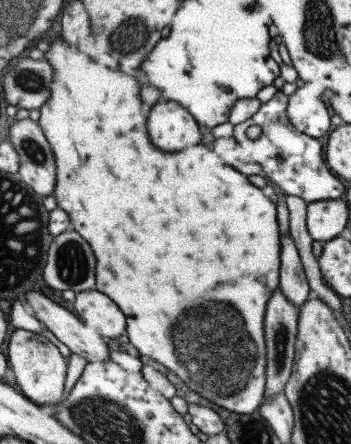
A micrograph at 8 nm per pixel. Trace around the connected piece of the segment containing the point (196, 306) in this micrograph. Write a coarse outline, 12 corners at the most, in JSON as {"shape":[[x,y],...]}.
{"shape":[[62,38],[39,127],[129,343],[266,389],[276,204]]}

